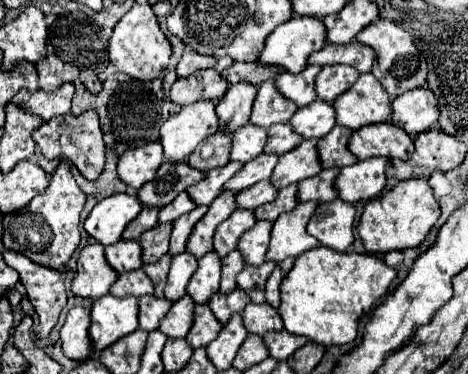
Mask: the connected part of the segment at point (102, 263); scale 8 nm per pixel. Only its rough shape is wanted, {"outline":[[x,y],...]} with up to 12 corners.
{"outline":[[102,244],[80,250],[72,292],[102,298],[118,272],[106,262]]}

